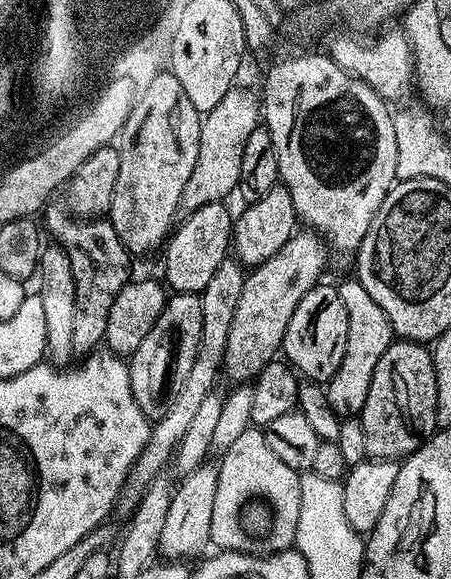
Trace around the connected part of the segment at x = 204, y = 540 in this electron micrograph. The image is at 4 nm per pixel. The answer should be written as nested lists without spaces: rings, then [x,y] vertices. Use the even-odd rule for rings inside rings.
[[[214,462],[202,463],[193,473],[182,476],[172,493],[169,513],[162,528],[158,554],[167,561],[188,561],[194,555],[202,556],[211,543],[213,501],[217,498],[219,468]]]

